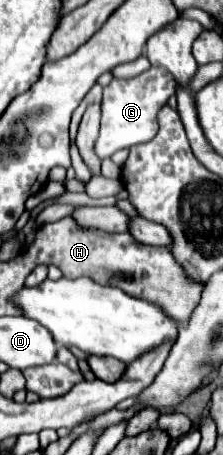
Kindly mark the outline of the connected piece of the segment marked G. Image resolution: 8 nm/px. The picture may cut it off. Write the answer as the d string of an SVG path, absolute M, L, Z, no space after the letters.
M151 67L131 79L113 79L103 89L103 117L101 131L95 141L95 153L99 159L111 157L119 149L129 149L139 143L147 143L157 135L157 113L175 95L175 79L163 67Z

